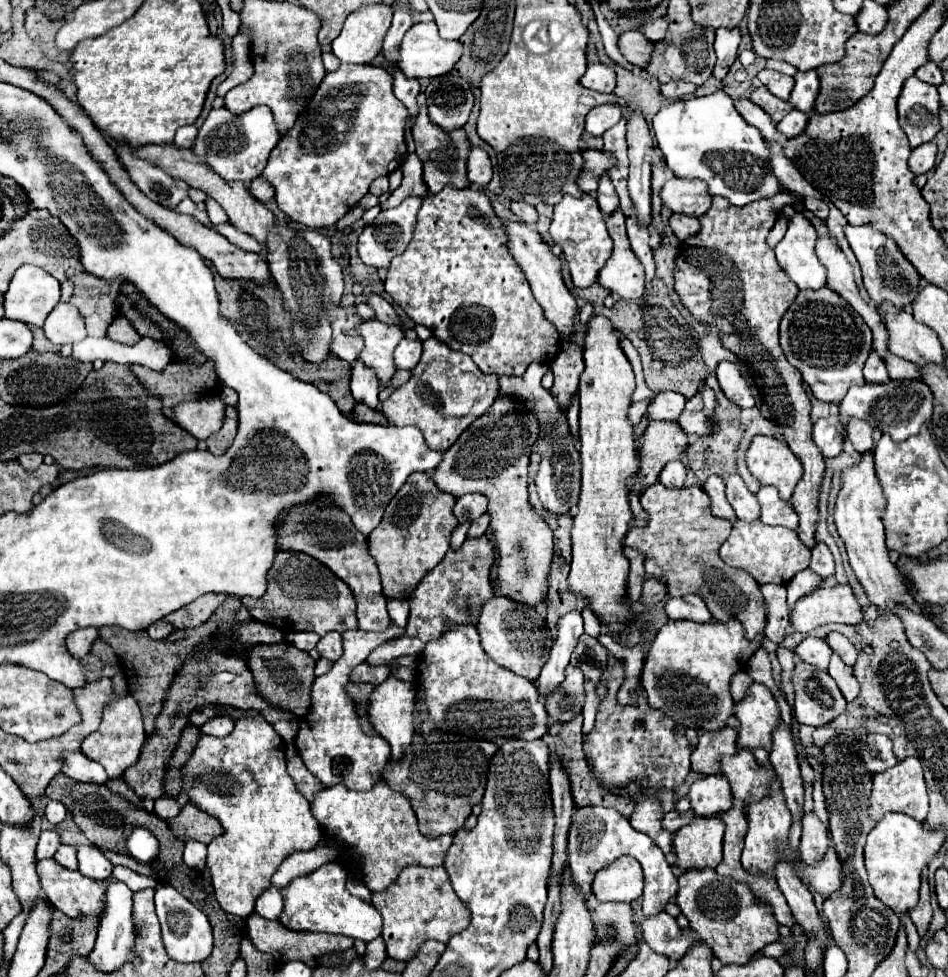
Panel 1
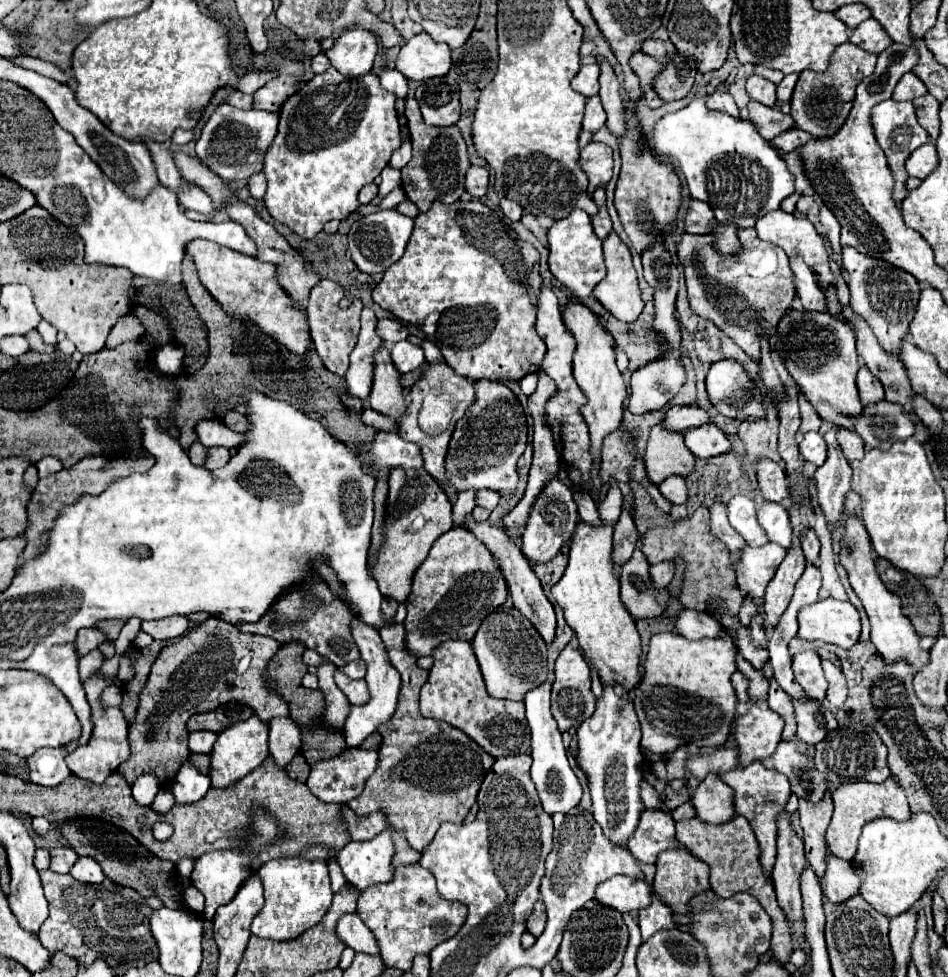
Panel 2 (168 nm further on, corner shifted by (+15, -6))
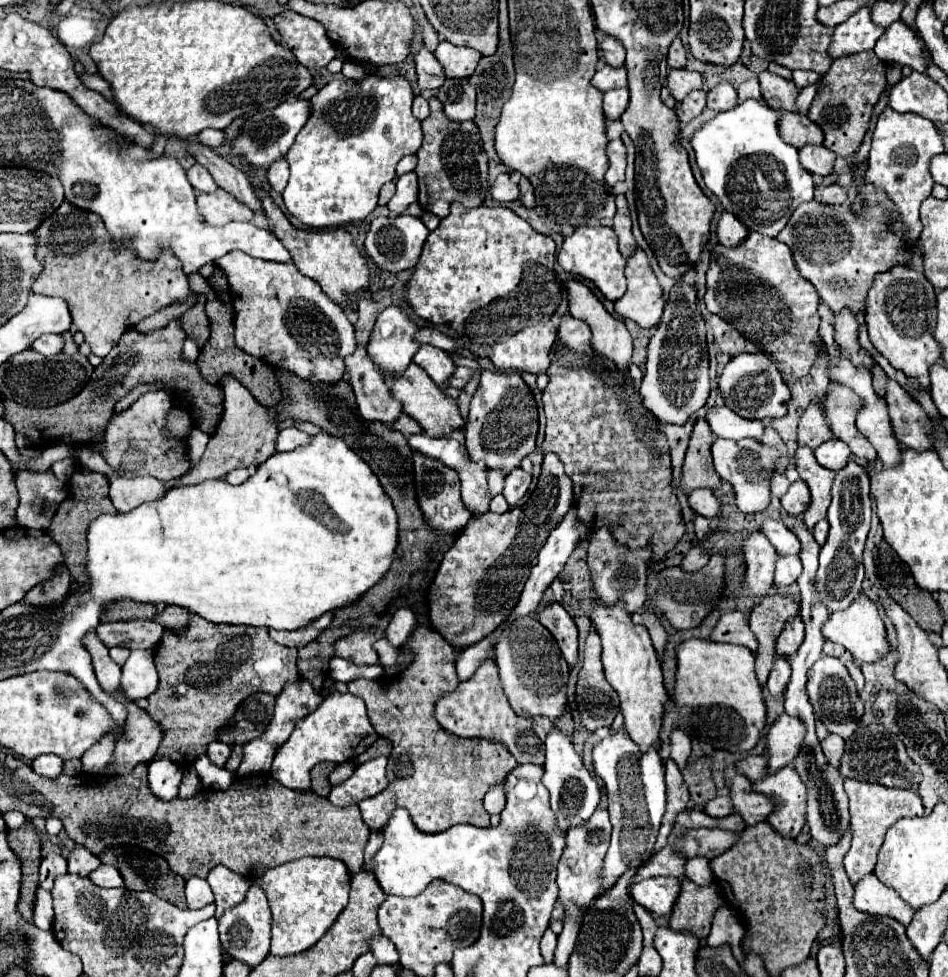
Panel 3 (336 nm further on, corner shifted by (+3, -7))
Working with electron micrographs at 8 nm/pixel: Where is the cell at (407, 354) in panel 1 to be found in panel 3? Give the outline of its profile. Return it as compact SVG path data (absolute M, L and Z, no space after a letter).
M422 345L420 351L414 355L414 363L420 365L430 375L430 379L436 381L440 387L446 387L448 379L454 375L456 369L454 359L432 345Z

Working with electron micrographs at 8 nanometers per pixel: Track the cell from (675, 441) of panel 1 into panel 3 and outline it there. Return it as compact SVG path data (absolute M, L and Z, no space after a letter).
M700 417L694 425L692 437L690 437L690 445L686 451L686 459L684 459L684 467L682 467L682 491L688 495L694 489L718 489L722 479L720 475L714 471L714 463L712 463L712 453L710 447L716 441L716 437L712 435L710 439L710 425L704 417Z

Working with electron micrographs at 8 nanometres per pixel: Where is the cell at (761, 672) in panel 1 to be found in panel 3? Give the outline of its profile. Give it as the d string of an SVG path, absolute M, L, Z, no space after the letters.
M750 533L744 541L744 557L746 557L746 583L750 587L752 597L762 597L768 593L774 581L774 563L778 559L776 549L762 533Z

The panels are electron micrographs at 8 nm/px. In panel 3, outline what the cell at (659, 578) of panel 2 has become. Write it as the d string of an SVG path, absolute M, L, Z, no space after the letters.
M692 547L688 553L686 553L686 557L682 559L682 569L684 571L700 571L706 563L708 563L708 559L710 559L710 553L708 551L704 551L704 549L700 549L700 547Z

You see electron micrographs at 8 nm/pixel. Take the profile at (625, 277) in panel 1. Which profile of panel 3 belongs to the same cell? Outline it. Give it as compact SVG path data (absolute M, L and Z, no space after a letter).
M638 249L628 259L626 279L628 279L628 291L620 301L614 303L616 313L620 317L636 321L642 329L656 327L666 307L666 299L642 249Z

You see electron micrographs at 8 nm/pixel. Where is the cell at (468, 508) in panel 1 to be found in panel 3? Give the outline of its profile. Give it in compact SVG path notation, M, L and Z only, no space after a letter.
M514 469L514 471L506 477L506 485L504 485L502 495L506 497L506 501L508 501L510 507L518 505L518 501L526 495L528 485L530 485L530 479L532 479L530 473L526 473L526 471L522 471L522 469Z

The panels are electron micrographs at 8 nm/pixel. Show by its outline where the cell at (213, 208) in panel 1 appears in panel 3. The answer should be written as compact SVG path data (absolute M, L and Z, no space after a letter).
M194 163L194 165L188 169L188 181L192 183L194 189L204 191L204 193L212 193L212 189L218 187L218 185L214 183L212 175L208 173L208 169L204 169L200 163Z

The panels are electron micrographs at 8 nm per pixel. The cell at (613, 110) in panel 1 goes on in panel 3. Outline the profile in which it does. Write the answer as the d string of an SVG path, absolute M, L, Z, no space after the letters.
M628 87L606 91L604 93L604 113L606 113L606 119L620 119L622 113L626 111L626 107L628 107L628 101L630 101Z

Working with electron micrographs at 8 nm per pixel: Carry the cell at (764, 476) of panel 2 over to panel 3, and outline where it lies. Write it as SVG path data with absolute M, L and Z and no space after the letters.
M796 481L780 501L788 515L802 515L810 507L810 489L804 481Z

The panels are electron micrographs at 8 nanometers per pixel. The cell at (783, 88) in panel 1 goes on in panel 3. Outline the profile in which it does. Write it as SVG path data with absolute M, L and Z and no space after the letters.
M762 71L758 75L762 97L764 101L778 111L796 111L796 97L800 89L794 85L794 81L788 81L780 75L774 75L770 71Z

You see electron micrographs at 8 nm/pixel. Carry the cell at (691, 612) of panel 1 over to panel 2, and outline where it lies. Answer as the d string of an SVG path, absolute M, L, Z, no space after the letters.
M680 610L676 616L676 632L688 640L720 636L720 626L714 618L696 610Z

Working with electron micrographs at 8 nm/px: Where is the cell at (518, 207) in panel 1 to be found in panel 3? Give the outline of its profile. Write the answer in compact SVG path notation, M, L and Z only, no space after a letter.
M520 177L520 193L522 193L522 197L520 197L520 201L524 203L524 207L534 207L536 203L534 203L534 187L532 187L532 183L526 179L526 177Z

